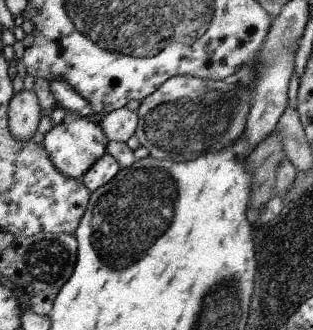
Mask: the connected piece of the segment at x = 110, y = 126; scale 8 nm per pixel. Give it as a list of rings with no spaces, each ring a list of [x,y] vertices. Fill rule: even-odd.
[[[123,107],[105,114],[100,125],[108,140],[126,143],[135,136],[139,121],[136,111]]]

